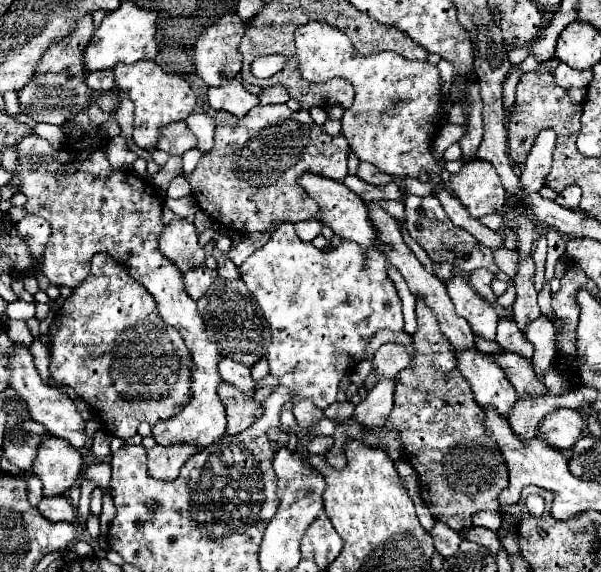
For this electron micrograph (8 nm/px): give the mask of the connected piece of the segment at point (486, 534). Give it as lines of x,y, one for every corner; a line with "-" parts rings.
467,527
465,529
465,539
473,541
473,543
479,543
479,545
485,545
493,555
499,551
499,537
495,531
489,531
485,527

